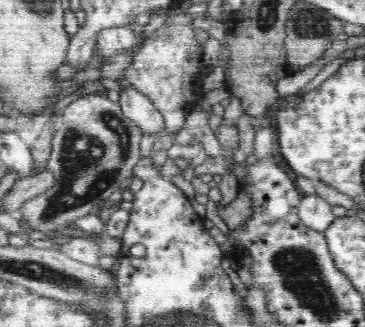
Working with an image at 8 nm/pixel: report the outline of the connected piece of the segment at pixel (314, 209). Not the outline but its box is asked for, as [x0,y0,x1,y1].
[298,194,336,233]

